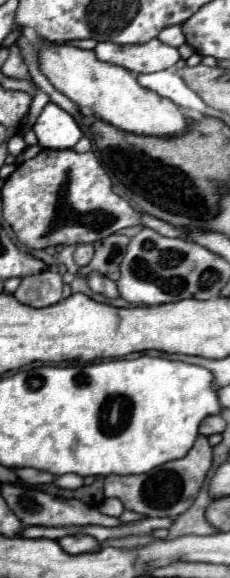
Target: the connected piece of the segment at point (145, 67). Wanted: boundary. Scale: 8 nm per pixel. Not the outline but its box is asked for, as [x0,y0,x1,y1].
[95,39,181,75]

